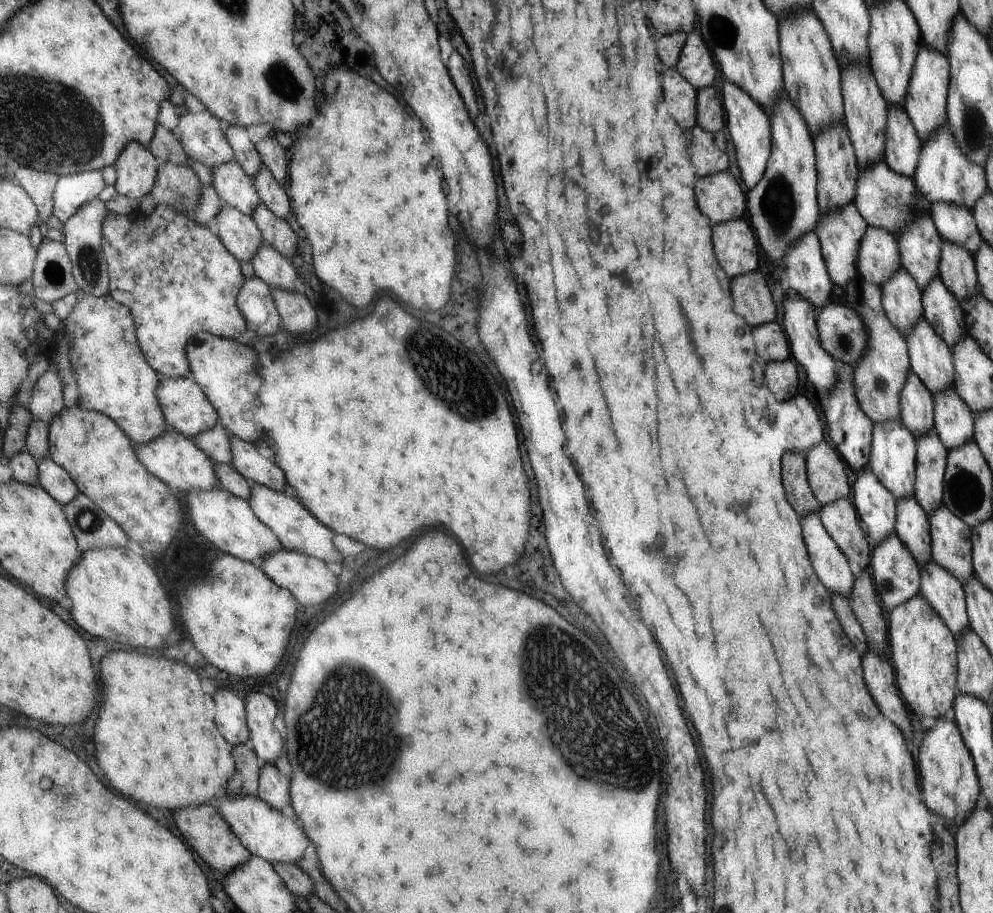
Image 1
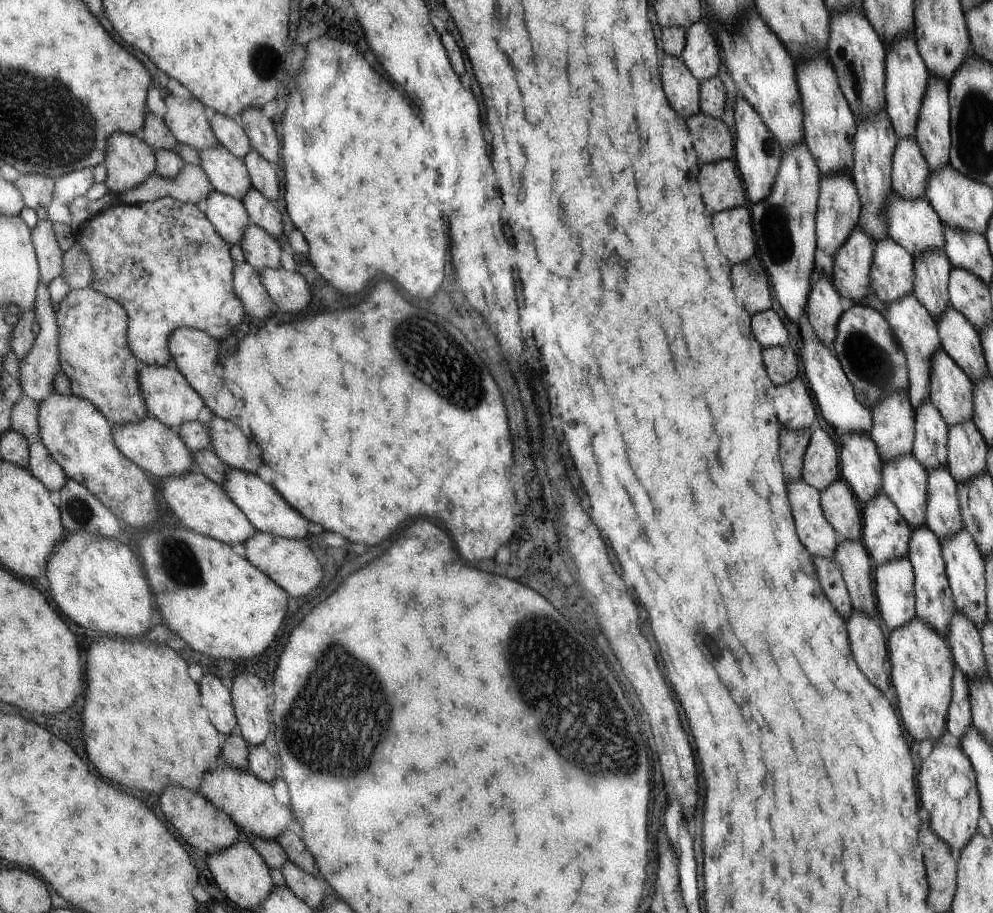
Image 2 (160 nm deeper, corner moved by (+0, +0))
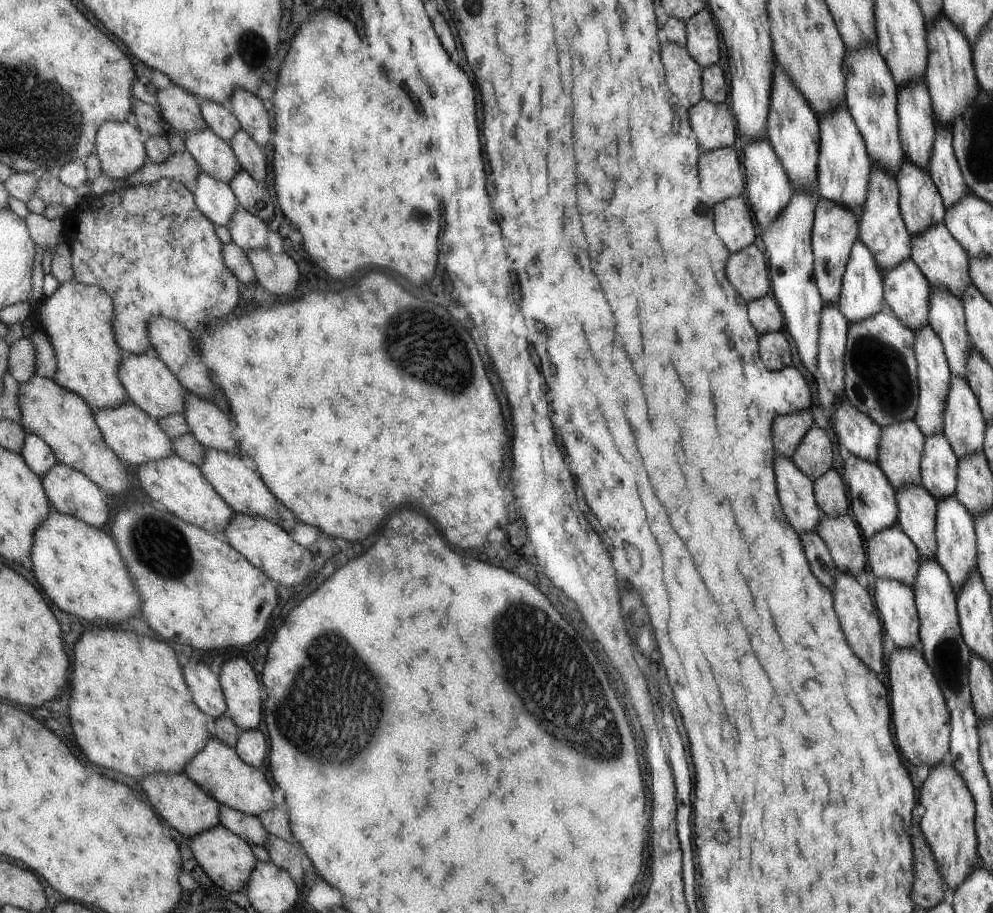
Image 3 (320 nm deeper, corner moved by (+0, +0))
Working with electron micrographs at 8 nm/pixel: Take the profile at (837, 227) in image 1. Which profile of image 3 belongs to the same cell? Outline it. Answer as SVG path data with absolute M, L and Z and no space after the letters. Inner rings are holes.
M859 240L850 250L850 258L846 262L845 272L842 276L841 296L836 305L848 322L848 326L871 318L875 313L885 310L885 298L882 296L882 275L874 261L870 250Z

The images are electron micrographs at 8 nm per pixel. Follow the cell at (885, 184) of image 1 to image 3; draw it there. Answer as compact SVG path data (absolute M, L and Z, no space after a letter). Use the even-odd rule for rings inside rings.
M941 222L924 230L920 235L910 237L910 259L925 275L927 282L933 287L939 287L951 292L955 298L962 300L967 285L971 285L969 273L969 255L953 237L947 227Z

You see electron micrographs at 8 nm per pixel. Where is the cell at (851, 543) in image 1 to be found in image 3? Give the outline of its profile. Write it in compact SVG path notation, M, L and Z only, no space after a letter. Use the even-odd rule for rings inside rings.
M831 469L812 482L815 502L821 514L827 517L838 517L847 512L847 496L841 479L837 470Z

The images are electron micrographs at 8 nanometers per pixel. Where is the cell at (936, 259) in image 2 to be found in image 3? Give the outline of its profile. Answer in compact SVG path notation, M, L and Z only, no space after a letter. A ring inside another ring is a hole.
M930 286L928 325L942 342L950 374L964 378L971 342L962 301L945 289Z

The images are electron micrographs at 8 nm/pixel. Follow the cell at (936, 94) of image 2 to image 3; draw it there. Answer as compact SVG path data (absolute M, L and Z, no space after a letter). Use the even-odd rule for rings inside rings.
M935 120L933 153L930 154L927 170L934 185L938 187L939 194L942 195L942 202L945 208L953 206L963 195L967 194L968 186L962 177L961 167L958 165L957 156L953 149L953 132L949 127L939 127Z

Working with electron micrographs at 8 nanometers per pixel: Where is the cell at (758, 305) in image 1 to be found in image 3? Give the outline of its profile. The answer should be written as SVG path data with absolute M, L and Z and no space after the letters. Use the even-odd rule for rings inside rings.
M751 243L739 252L731 254L731 262L727 262L727 278L743 298L755 300L769 292L767 265L760 248Z

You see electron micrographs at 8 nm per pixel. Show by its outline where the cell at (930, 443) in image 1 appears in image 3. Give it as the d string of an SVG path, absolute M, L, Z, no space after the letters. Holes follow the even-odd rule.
M954 495L938 500L934 534L937 536L937 553L934 554L934 558L945 570L955 594L960 586L963 586L970 572L976 570L977 539L974 535L972 516Z

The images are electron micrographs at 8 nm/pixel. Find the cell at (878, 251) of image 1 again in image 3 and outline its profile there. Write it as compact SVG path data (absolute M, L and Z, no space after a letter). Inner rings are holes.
M909 258L881 275L888 311L913 332L927 325L931 286L916 264Z

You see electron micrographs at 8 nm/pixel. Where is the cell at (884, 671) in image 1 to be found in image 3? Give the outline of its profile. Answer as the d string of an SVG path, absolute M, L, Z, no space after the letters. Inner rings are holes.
M837 573L833 579L833 594L835 594L835 610L839 610L839 622L843 622L843 630L847 630L847 642L855 646L855 654L875 670L875 674L883 674L883 650L881 650L881 626L873 602L867 590L857 584L855 577L849 573Z

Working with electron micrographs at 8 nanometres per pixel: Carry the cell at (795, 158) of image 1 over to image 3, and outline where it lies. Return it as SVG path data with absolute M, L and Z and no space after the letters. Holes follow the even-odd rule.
M792 190L786 208L763 232L760 232L759 238L769 259L771 294L775 295L782 309L785 328L795 342L799 360L813 378L818 358L818 324L824 307L813 275L811 238L816 202L817 199L810 191Z

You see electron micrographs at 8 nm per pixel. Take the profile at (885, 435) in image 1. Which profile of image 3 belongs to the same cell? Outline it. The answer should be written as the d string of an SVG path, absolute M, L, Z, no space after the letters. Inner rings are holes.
M921 484L907 485L895 489L898 503L898 526L914 542L921 559L930 559L937 553L937 536L934 534L937 524L937 502L932 494Z

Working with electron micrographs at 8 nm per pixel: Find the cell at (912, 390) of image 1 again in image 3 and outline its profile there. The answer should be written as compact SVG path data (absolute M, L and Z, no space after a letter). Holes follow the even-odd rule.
M941 432L925 438L921 458L920 484L936 502L954 494L958 459Z

